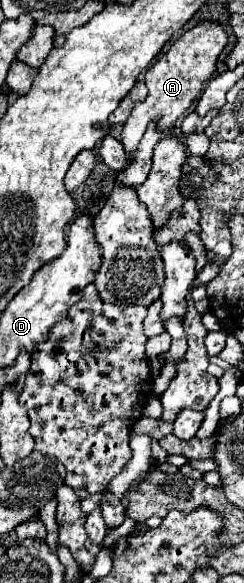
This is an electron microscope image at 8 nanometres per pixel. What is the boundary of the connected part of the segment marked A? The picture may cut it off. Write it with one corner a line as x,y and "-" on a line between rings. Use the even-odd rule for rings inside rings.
210,20
200,22
198,26
184,32
168,48
168,52
160,54
160,58
146,70
144,82
148,86
148,96
134,106
130,118
124,124
122,140
120,140
126,150
128,162
134,162
134,152
138,152
138,142
142,140
146,126
150,122
156,122
158,130
164,132
164,130
170,130
172,124
186,114
192,100
196,100
202,94
206,82
214,76
216,60
218,60
220,52
224,50
226,42
228,42
228,36
220,24
210,22

